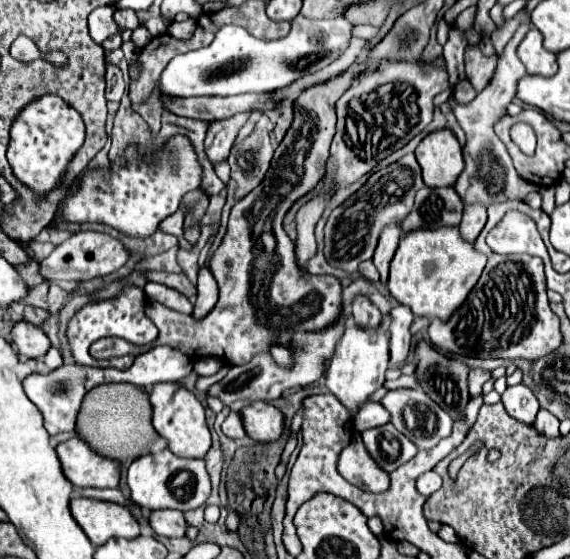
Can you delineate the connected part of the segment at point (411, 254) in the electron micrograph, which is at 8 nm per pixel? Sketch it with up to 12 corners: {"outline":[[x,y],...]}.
{"outline":[[457,227],[399,241],[387,289],[447,321],[487,257]]}

